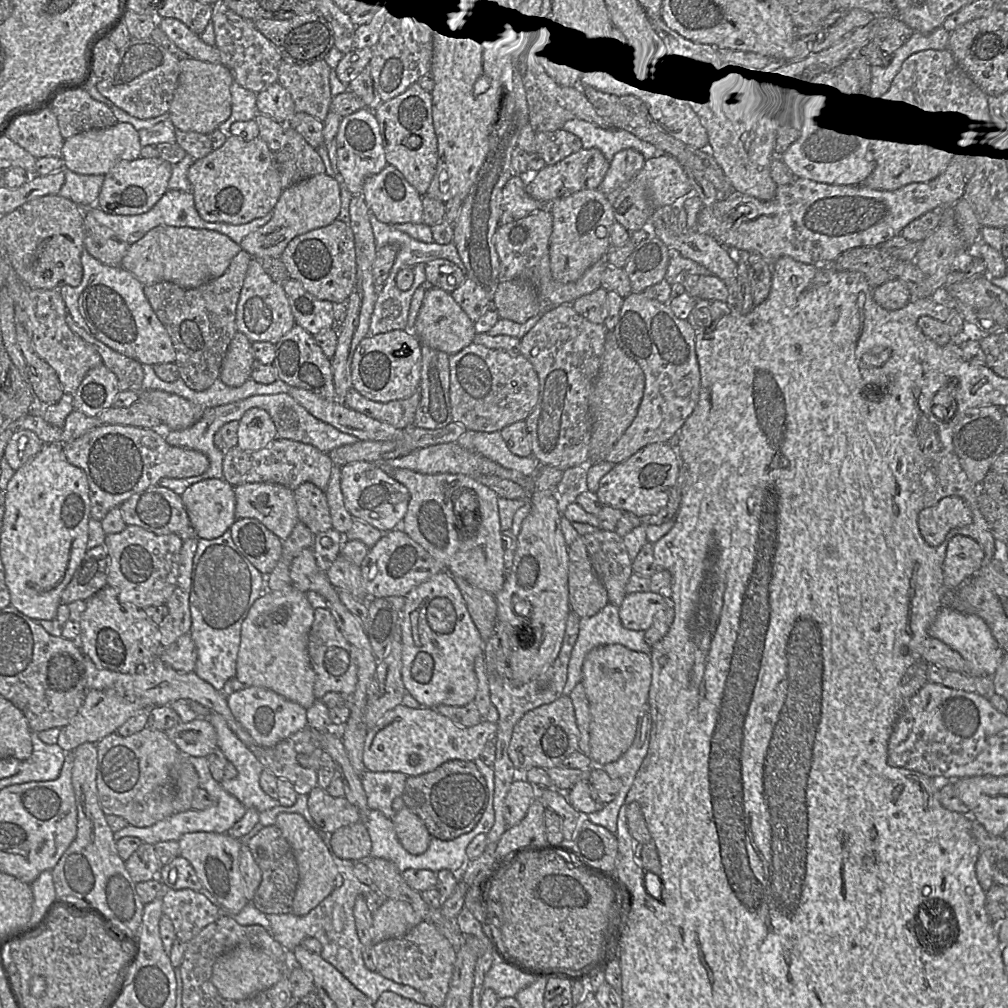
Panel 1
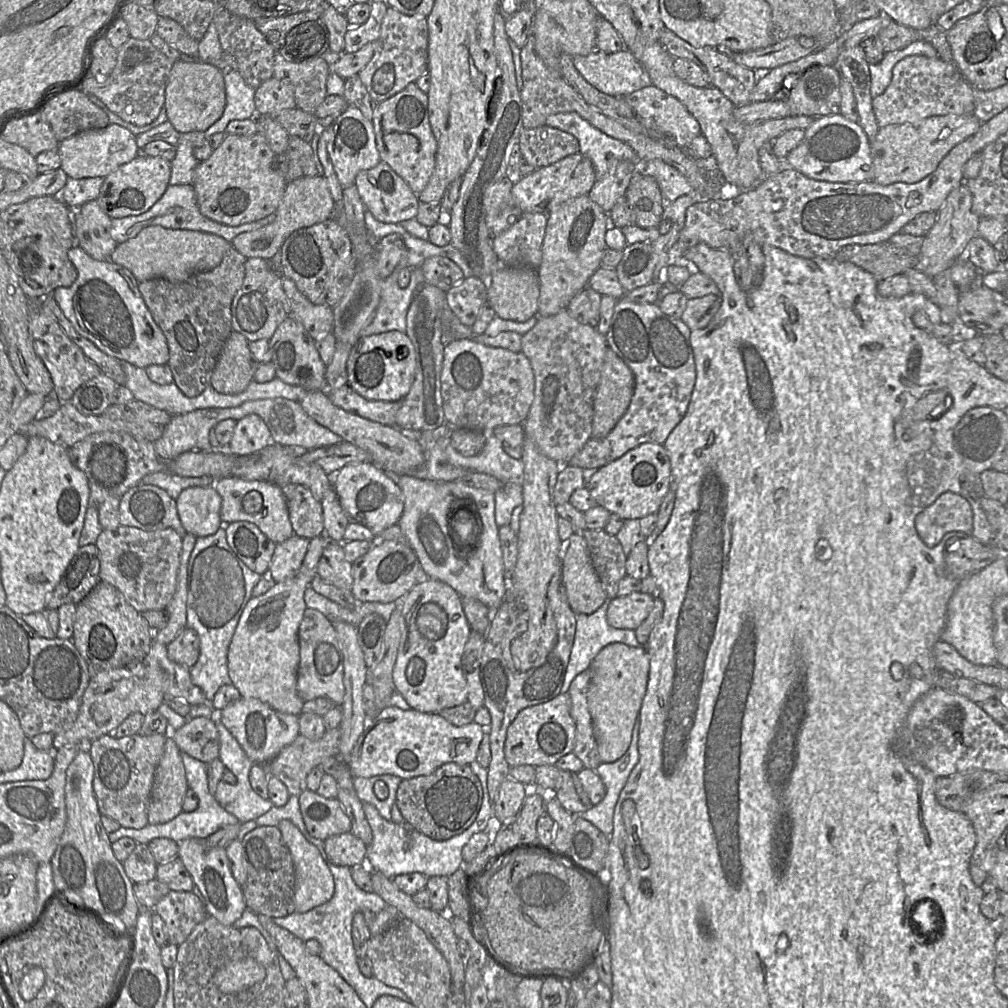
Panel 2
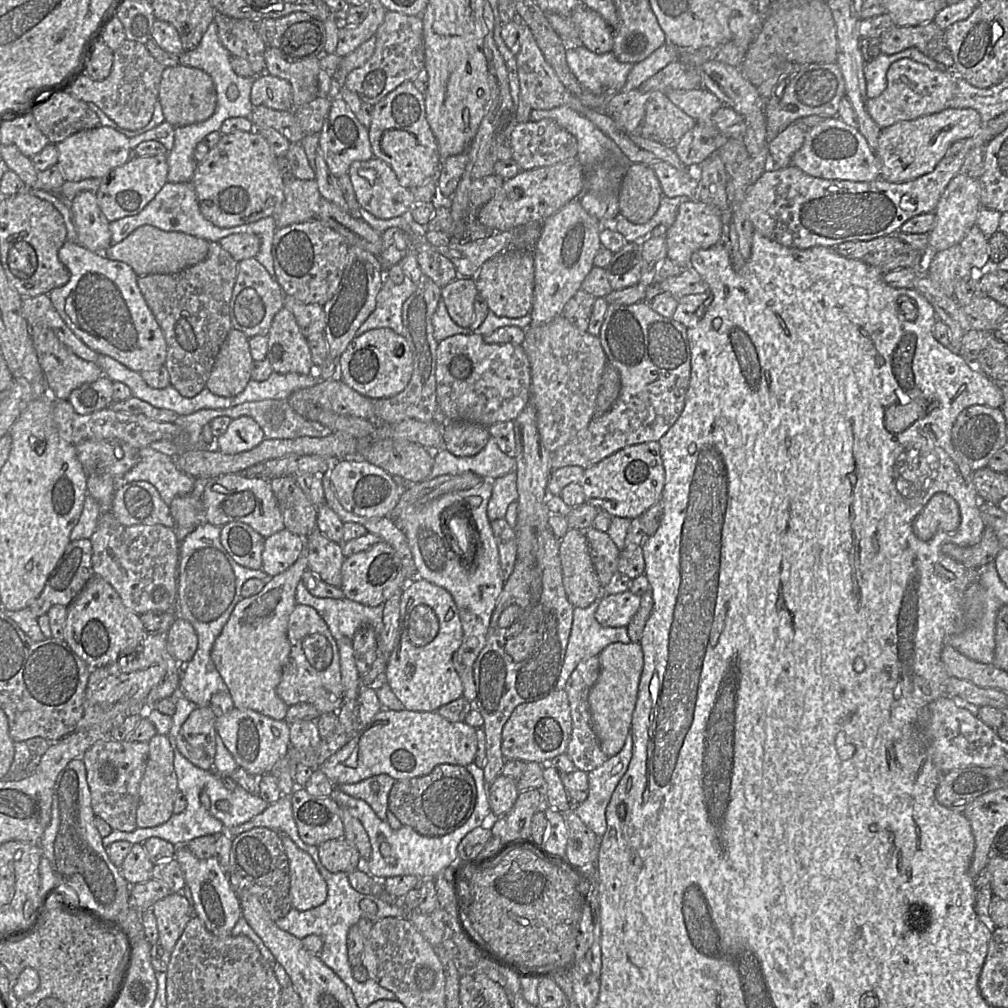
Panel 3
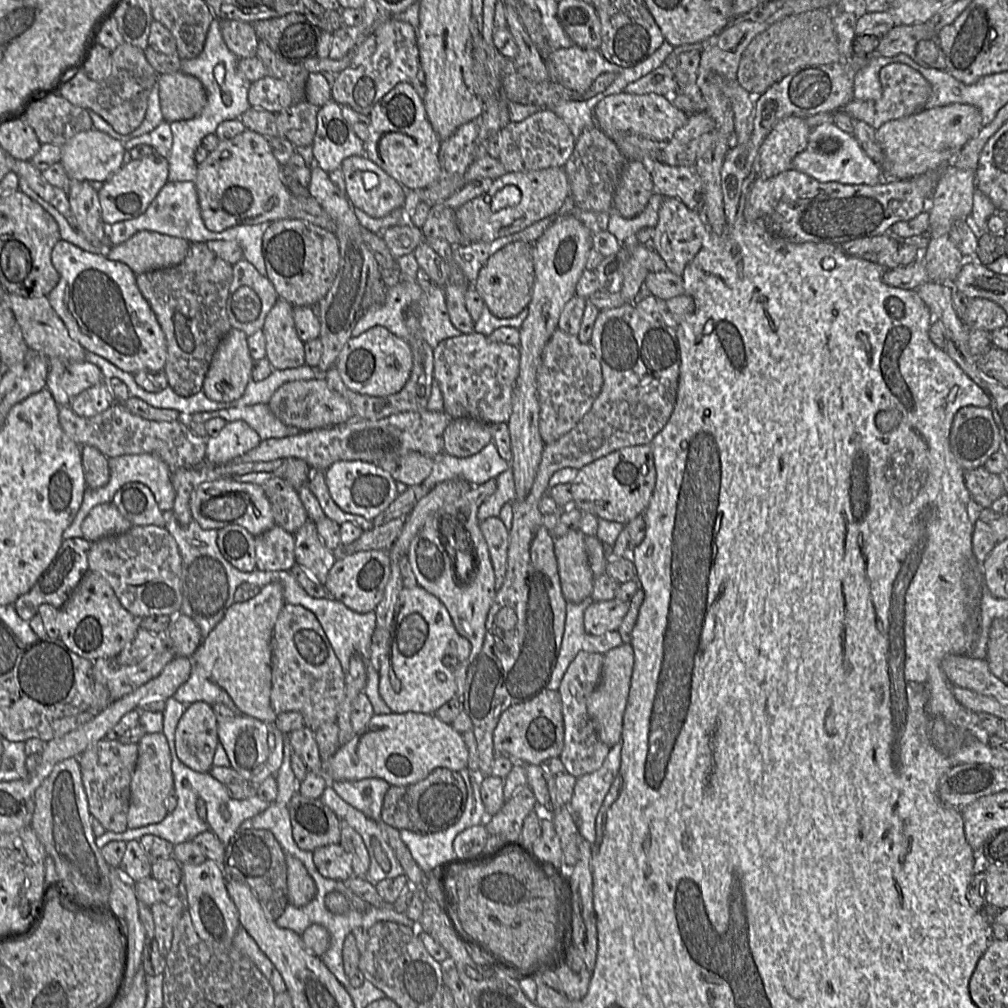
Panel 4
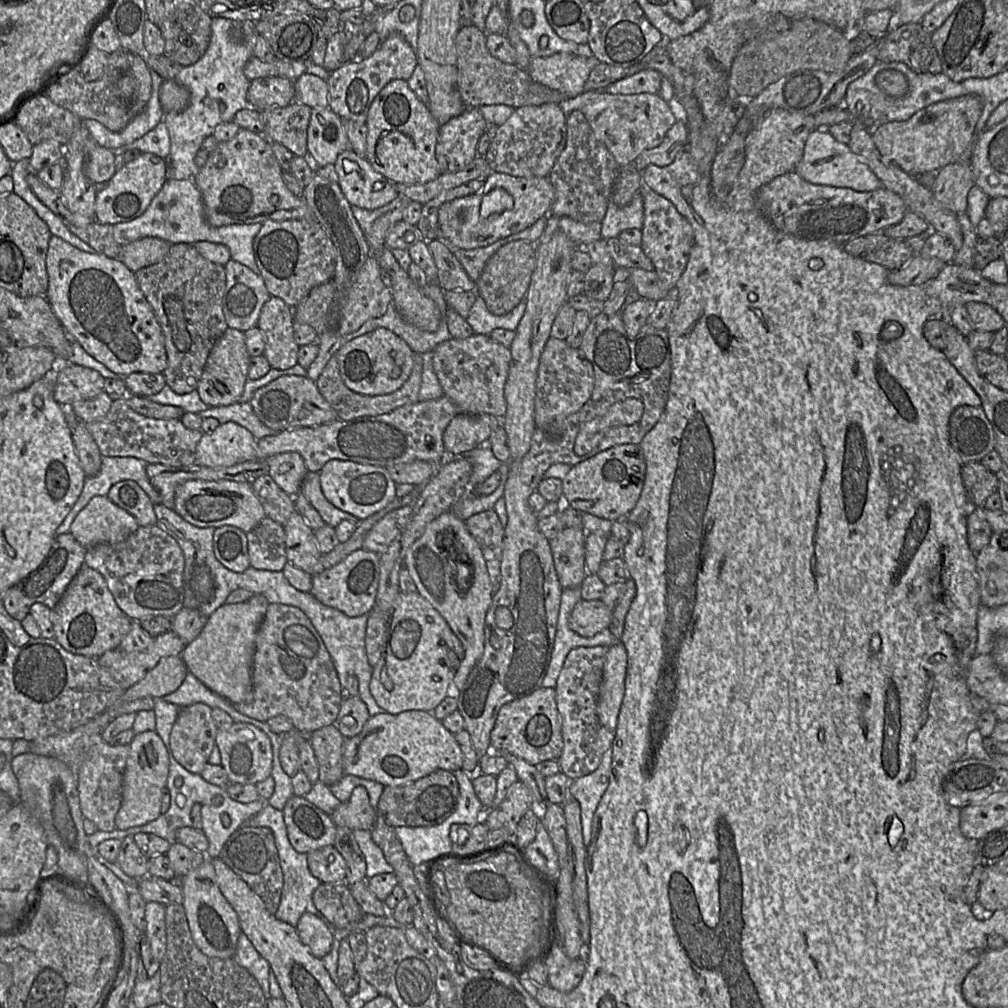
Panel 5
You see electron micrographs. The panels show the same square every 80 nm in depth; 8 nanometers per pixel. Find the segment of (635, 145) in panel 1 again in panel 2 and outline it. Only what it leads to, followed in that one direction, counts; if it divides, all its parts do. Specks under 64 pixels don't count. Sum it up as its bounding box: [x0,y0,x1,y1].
[546,112,643,180]

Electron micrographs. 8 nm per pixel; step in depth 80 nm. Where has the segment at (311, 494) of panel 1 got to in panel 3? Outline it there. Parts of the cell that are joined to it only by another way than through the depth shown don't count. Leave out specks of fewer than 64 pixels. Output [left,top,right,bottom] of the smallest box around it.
[270,477,318,537]

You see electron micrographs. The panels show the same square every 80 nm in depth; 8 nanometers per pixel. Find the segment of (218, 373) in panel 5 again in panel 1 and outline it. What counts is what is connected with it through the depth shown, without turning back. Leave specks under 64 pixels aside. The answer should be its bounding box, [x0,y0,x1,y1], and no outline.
[219,331,255,387]

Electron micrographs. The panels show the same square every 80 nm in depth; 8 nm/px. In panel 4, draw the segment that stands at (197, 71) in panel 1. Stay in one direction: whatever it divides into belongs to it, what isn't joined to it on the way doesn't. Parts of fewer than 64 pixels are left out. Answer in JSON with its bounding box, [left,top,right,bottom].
[158,71,207,123]

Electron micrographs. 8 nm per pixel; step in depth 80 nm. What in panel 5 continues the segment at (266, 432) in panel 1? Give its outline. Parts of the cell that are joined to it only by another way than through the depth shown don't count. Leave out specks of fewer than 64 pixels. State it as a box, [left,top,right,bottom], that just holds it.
[195,422,258,468]

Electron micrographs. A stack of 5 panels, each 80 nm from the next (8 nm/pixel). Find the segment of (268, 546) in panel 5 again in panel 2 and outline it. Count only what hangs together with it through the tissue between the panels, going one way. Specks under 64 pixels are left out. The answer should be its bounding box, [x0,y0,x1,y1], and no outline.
[268,534,308,582]

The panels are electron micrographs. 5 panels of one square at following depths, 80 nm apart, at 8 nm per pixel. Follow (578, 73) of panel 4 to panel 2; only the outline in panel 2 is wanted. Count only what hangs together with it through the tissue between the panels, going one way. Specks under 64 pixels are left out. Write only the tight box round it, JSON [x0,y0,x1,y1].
[572,50,652,97]

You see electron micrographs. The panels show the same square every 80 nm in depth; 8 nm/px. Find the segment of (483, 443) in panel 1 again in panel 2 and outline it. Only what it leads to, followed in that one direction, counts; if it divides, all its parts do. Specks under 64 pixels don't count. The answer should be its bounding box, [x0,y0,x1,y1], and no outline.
[446,433,524,486]

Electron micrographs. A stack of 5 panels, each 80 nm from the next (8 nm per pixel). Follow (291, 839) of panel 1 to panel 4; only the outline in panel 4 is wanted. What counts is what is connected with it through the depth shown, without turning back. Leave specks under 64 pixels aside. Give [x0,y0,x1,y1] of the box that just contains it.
[286,854,317,907]

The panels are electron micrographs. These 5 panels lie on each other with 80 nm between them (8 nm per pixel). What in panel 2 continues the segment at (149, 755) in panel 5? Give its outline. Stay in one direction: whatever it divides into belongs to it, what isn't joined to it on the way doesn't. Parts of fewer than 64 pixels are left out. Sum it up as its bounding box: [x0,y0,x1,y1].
[147,734,188,824]

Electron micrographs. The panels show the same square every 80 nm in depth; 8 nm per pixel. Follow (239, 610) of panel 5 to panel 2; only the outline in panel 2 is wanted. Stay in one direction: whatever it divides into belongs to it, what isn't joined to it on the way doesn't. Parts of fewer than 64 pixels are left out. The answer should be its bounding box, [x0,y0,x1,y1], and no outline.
[228,535,331,716]

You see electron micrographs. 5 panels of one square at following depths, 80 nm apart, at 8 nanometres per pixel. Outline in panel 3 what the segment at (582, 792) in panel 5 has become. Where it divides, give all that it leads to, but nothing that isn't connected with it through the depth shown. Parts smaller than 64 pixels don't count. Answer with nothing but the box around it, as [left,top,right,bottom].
[572,732,633,837]

